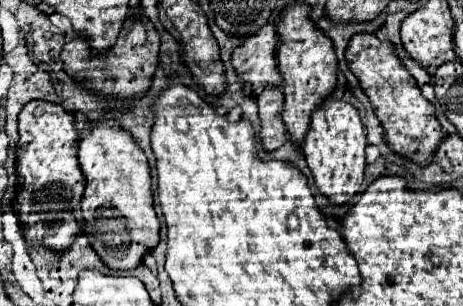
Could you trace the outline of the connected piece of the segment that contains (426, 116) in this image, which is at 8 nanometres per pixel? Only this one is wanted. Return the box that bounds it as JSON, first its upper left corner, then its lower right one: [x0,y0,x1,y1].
[346,35,442,165]

